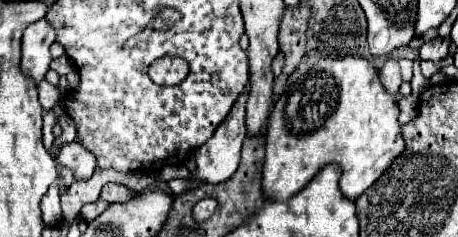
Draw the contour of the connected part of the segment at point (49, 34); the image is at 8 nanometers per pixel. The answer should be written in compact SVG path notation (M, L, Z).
M45 18L29 24L23 32L21 68L31 78L35 78L35 82L41 82L49 70L49 64L53 60L49 54L49 46L53 42L55 42L55 30Z

